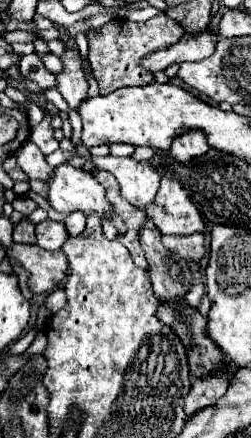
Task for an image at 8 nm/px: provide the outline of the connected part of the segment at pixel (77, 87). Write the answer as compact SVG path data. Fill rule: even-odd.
M55 26L63 32L63 38L61 42L65 44L65 56L61 58L63 64L65 64L65 70L61 74L57 74L57 90L61 92L61 96L67 100L69 108L71 110L79 110L79 104L83 100L87 100L87 90L89 90L89 82L81 70L81 62L79 62L79 50L75 46L75 40L67 36L65 28L63 26Z

